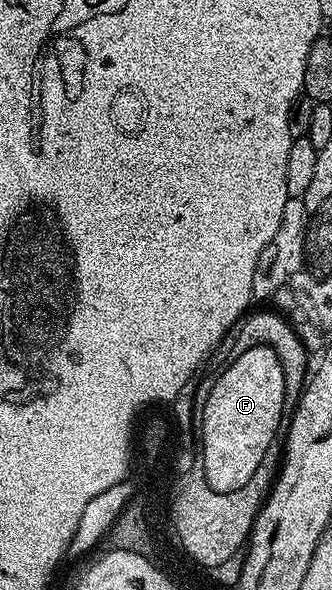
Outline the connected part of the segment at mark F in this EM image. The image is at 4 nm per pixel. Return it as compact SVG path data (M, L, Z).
M255 346L235 355L231 360L233 362L221 374L215 375L216 383L206 399L204 411L198 417L198 438L203 442L205 452L205 478L210 488L219 494L242 488L250 480L250 476L254 476L258 464L262 464L262 456L266 456L270 440L274 440L281 433L282 423L286 418L283 414L286 380L279 353L271 346Z

